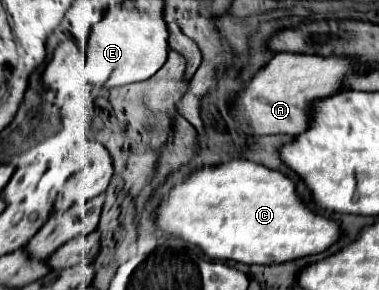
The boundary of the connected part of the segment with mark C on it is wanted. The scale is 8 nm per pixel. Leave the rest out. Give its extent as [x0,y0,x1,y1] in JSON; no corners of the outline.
[156,159,334,265]

